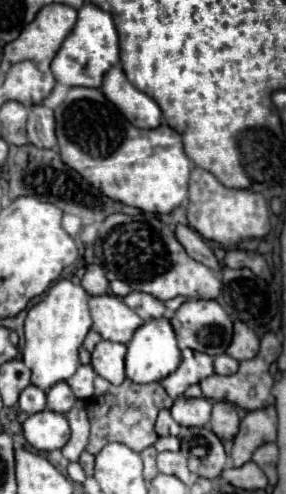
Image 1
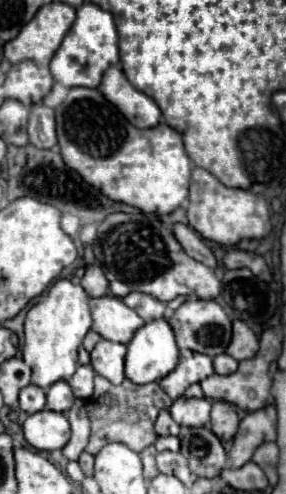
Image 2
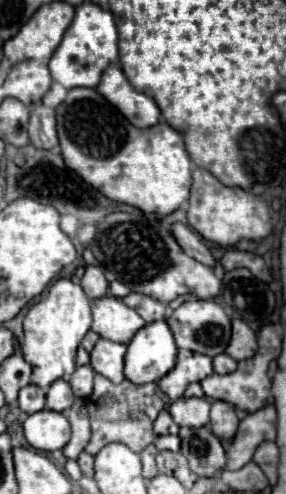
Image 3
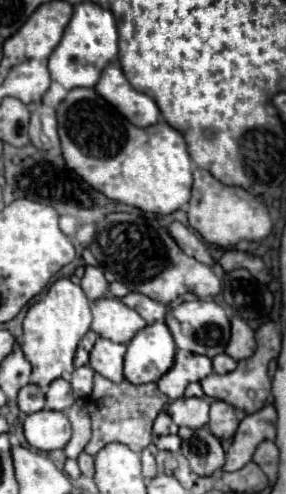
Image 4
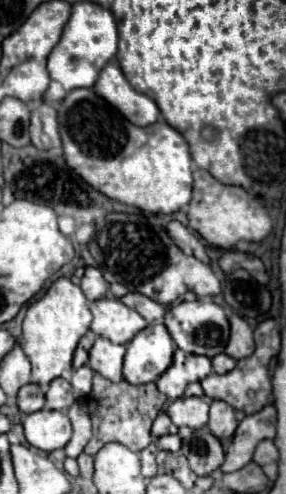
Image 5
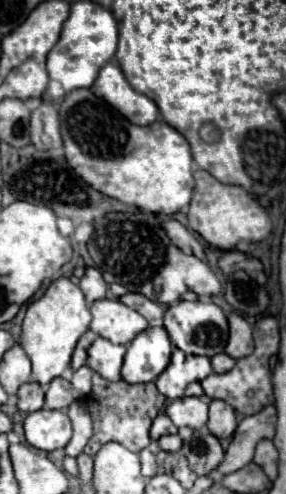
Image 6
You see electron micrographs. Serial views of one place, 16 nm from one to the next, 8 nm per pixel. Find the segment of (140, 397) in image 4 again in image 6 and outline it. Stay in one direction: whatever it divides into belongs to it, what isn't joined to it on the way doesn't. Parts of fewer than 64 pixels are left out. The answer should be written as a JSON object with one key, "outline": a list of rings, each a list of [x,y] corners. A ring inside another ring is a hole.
{"outline":[[[94,374],[92,392],[88,396],[88,410],[94,420],[94,436],[86,444],[84,452],[94,456],[106,442],[120,442],[128,450],[140,452],[152,442],[150,426],[152,426],[152,420],[158,416],[158,412],[164,408],[164,404],[166,404],[166,396],[158,392],[154,382],[134,386],[124,380],[110,382],[110,380],[104,380],[100,374]]]}

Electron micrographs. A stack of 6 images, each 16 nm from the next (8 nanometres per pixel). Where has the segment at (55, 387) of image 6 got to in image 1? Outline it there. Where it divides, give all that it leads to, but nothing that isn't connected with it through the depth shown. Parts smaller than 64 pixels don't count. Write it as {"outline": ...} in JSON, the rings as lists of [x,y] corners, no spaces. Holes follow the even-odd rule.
{"outline":[[[66,382],[64,384],[56,384],[56,388],[50,388],[46,392],[46,396],[48,396],[46,408],[52,410],[52,412],[58,412],[58,414],[66,414],[76,402],[76,398],[72,396],[72,390],[68,388]]]}

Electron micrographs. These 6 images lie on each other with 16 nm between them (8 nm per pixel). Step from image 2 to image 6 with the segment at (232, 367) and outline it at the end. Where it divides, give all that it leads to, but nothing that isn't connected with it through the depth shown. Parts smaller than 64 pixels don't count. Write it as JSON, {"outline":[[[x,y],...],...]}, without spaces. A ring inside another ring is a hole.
{"outline":[[[216,354],[216,356],[212,356],[212,370],[214,370],[216,374],[230,372],[230,370],[234,368],[234,364],[236,364],[236,360],[230,358],[228,354]]]}

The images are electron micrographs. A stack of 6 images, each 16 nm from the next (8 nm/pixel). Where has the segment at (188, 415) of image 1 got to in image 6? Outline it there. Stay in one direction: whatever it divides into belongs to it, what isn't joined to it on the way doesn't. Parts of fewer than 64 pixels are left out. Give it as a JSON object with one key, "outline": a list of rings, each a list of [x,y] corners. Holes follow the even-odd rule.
{"outline":[[[178,398],[166,406],[166,414],[178,428],[202,428],[208,422],[208,404],[202,398]]]}

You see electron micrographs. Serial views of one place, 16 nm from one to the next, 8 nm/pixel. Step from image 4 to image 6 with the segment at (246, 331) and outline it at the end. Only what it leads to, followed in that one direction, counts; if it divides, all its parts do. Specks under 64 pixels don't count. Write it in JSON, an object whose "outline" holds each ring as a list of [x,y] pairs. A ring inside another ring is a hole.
{"outline":[[[230,314],[228,322],[230,322],[230,338],[226,344],[226,354],[232,356],[234,360],[250,356],[254,352],[254,340],[252,340],[250,324],[238,314]]]}

